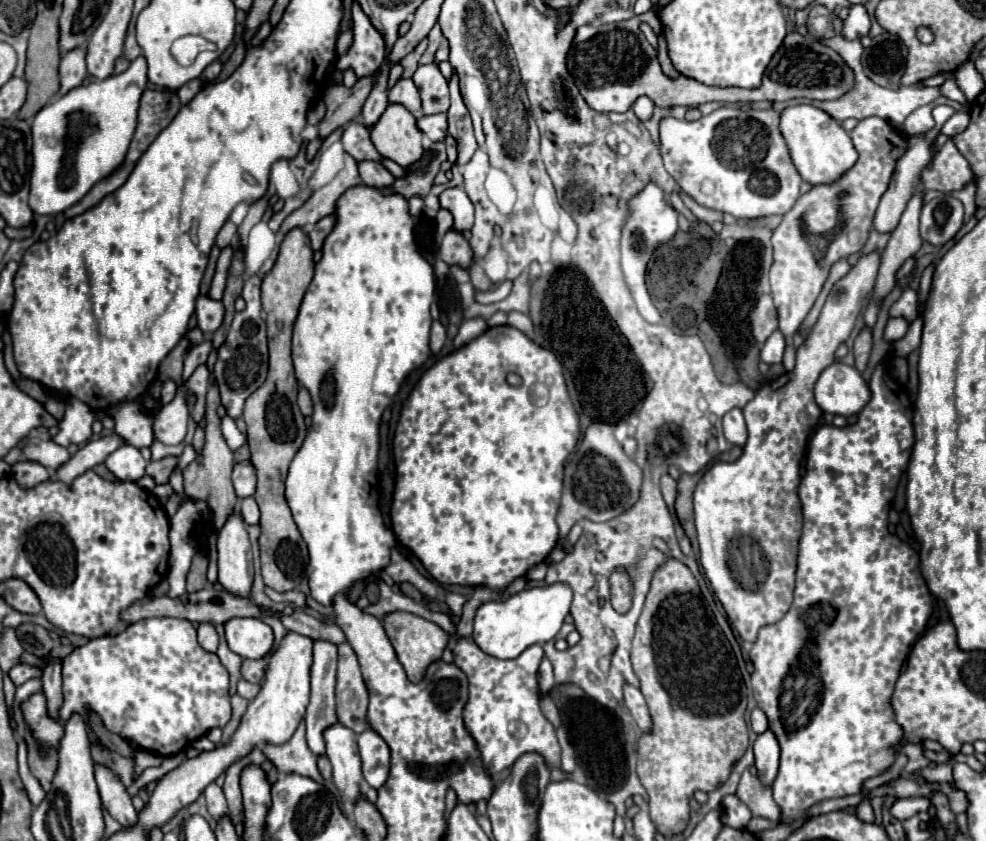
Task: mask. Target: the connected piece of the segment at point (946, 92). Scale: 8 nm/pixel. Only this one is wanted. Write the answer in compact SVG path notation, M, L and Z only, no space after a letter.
M948 77L938 89L940 89L940 93L942 93L944 97L948 97L948 99L952 99L952 101L958 101L960 105L966 105L966 103L968 103L966 97L964 97L964 93L962 93L960 87L956 85L956 79L954 79L954 77Z

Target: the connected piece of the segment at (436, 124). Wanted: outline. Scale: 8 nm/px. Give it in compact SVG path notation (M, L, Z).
M438 113L438 115L422 115L422 117L418 117L418 129L430 141L444 141L446 131L448 131L446 115L444 113Z

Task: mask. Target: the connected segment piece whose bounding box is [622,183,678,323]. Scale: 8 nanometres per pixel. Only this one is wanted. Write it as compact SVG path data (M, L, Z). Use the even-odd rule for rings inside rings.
M648 183L630 201L630 217L628 217L628 223L622 231L622 269L624 269L624 275L626 275L626 283L632 289L638 311L648 323L660 323L660 311L652 305L650 295L646 291L646 283L644 283L646 263L648 263L650 255L654 253L654 249L660 243L670 241L676 231L678 231L678 213L666 203L666 195L654 183Z

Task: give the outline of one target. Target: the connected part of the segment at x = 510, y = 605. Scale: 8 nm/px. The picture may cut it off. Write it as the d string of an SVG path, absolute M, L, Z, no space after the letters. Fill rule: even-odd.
M564 583L530 587L508 597L506 601L488 601L476 611L472 637L484 653L496 659L514 659L534 643L542 645L546 641L552 641L570 611L570 603L572 589Z

